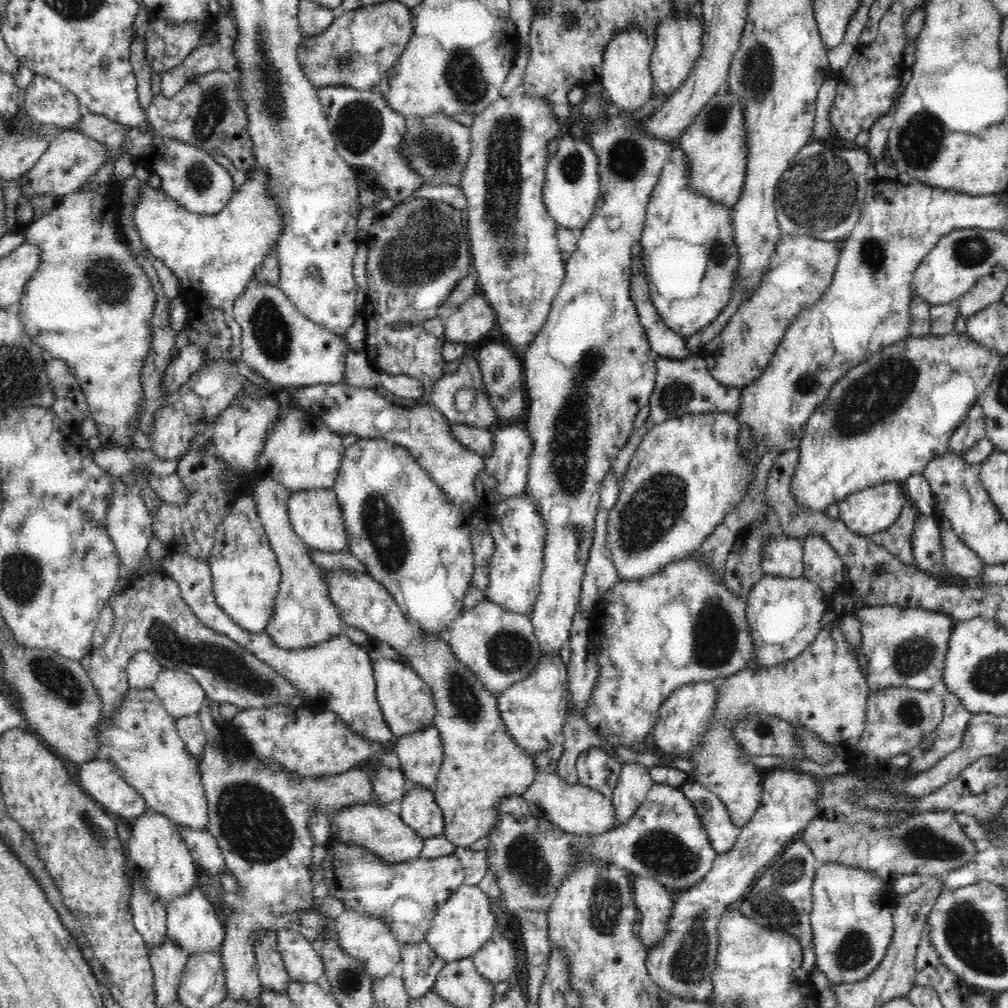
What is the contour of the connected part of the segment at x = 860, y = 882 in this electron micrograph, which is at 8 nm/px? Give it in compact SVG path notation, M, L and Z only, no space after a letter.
M838 862L818 864L813 882L813 908L811 926L814 934L813 952L818 970L824 973L833 985L863 981L884 960L887 947L894 936L892 904L896 897L890 895L892 886L884 886L874 873Z

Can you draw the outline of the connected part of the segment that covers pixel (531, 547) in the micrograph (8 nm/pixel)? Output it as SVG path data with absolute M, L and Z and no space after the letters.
M524 492L502 501L494 507L489 530L495 542L489 566L489 581L485 598L516 614L530 615L540 592L544 567L544 545L547 528L539 510L532 504L530 495Z

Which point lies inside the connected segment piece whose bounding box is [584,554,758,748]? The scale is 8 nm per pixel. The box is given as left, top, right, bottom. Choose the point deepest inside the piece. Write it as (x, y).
(681, 625)

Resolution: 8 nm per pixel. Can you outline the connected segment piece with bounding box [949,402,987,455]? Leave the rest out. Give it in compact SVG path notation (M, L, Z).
M976 402L969 407L968 418L964 418L964 422L956 428L956 432L952 434L949 442L950 452L961 455L966 454L966 450L972 450L976 441L982 440L987 436L985 430L985 417L982 405Z

